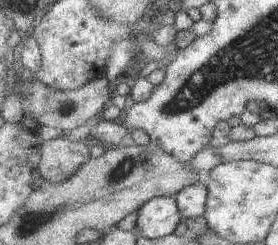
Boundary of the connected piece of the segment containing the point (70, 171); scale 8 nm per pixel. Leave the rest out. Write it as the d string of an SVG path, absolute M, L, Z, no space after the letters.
M60 136L44 143L38 168L40 179L60 184L70 180L90 160L89 140L74 142Z

